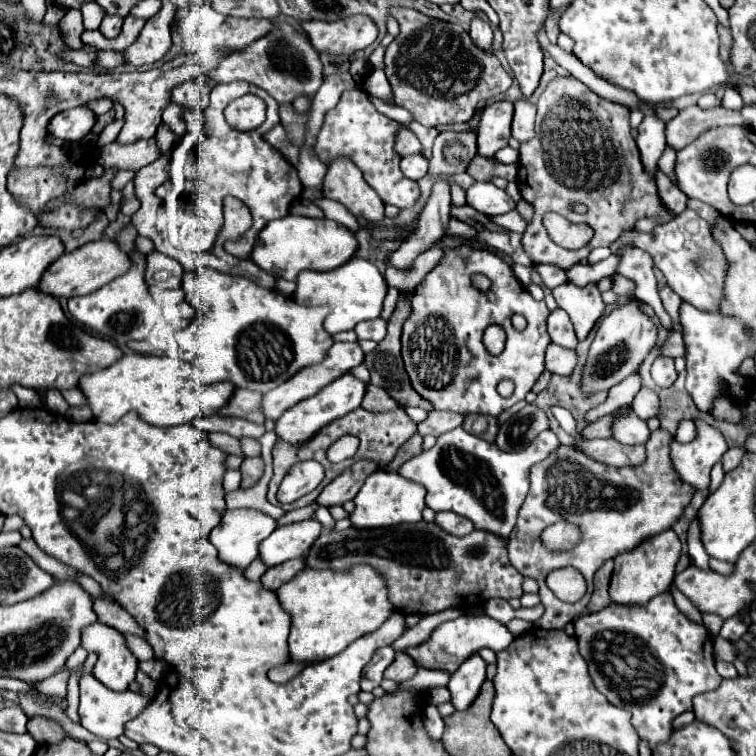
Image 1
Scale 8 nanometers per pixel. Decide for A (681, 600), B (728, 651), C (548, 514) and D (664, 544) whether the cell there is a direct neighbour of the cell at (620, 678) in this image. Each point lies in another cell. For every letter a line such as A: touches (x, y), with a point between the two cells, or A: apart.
A: touches (682, 612)
B: touches (712, 650)
C: touches (579, 615)
D: touches (639, 604)

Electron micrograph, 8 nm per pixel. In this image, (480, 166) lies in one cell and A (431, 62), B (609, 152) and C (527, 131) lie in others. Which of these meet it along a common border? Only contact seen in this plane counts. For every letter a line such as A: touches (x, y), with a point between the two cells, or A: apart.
A: apart
B: touches (517, 172)
C: apart

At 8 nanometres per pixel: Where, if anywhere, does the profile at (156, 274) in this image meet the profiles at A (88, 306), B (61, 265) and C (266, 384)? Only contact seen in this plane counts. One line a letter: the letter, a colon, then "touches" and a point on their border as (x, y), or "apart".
A: touches (145, 271)
B: apart
C: touches (182, 278)

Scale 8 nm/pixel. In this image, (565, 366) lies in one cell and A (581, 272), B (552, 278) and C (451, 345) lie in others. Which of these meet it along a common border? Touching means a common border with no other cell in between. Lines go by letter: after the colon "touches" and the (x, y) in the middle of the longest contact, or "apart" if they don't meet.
A: apart
B: apart
C: touches (544, 355)

